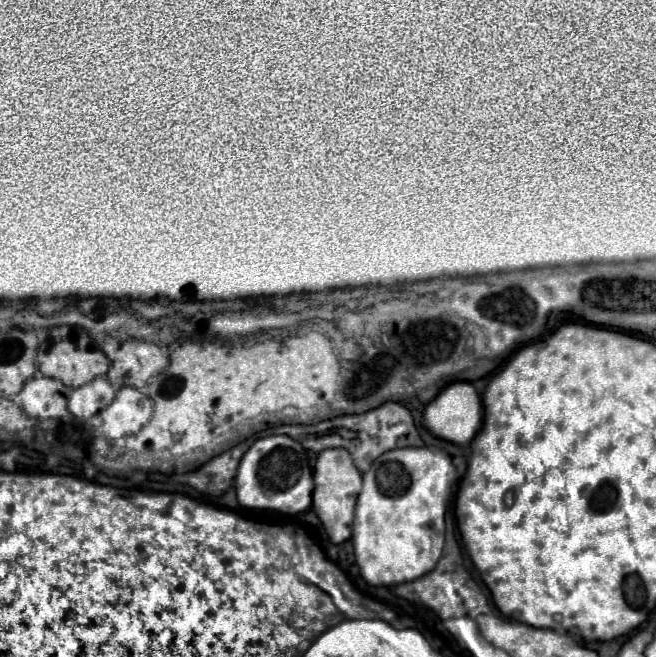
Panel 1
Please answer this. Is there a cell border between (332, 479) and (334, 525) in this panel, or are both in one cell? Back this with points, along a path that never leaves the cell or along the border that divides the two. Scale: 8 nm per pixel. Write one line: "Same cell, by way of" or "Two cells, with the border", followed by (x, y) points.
Same cell, by way of (331, 502)

